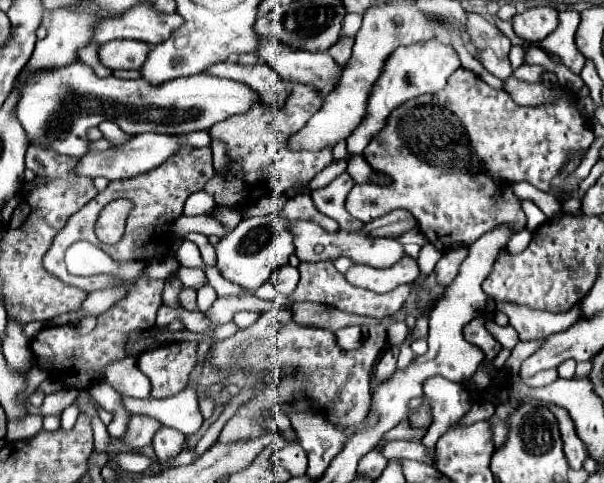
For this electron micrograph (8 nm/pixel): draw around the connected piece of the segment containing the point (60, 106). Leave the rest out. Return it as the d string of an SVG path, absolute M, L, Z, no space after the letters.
M76 61L60 71L34 75L30 83L24 83L16 117L32 143L50 147L62 155L82 157L88 151L88 129L104 119L118 123L128 135L150 131L178 135L210 129L214 123L224 121L230 115L248 111L258 99L258 93L238 81L218 79L204 73L172 79L162 85L150 85L146 79L126 81L112 75L100 79L90 67Z

